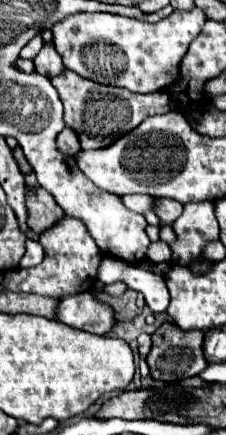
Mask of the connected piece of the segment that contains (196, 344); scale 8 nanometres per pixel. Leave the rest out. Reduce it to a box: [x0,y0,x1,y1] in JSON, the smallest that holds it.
[148,323,208,381]

